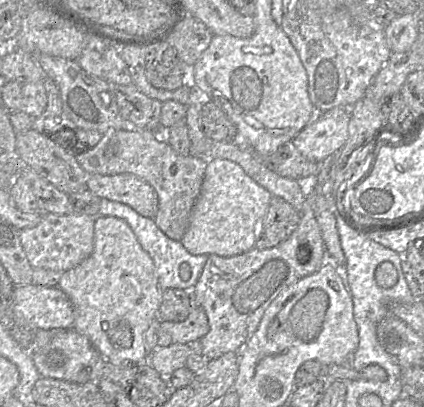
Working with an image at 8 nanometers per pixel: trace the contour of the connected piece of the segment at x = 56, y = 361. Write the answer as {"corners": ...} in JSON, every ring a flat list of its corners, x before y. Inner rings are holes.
{"corners":[[73,328,59,331,47,345,37,351,33,351,32,354,34,364,41,377,77,384,91,382,91,370,100,357,102,356,94,348,89,339]]}

